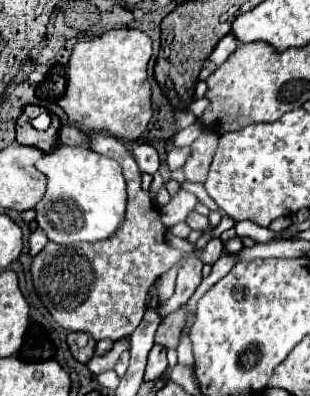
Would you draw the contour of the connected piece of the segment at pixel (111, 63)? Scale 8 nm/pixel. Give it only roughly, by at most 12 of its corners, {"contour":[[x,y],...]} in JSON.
{"contour":[[142,30],[78,42],[60,108],[138,140],[152,118]]}

